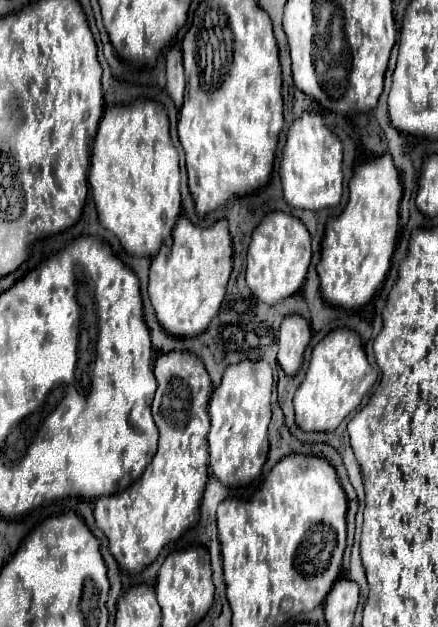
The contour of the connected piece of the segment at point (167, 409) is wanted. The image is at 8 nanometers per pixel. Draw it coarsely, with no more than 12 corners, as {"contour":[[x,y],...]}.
{"contour":[[155,360],[159,444],[139,480],[95,500],[125,572],[197,524],[211,378]]}

